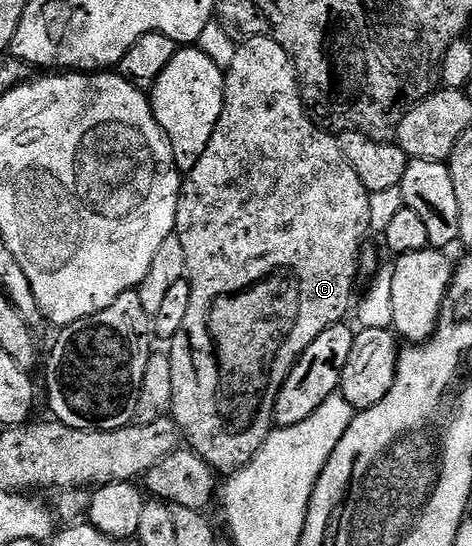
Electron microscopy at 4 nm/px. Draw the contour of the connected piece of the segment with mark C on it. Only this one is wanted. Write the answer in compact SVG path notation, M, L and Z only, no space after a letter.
M266 35L264 37L251 37L242 40L235 51L235 59L231 59L231 67L224 70L225 75L225 102L223 103L223 111L219 115L219 123L215 127L215 131L211 135L211 143L207 143L207 151L203 151L203 155L199 155L199 163L195 163L195 167L190 173L184 174L181 182L181 198L177 204L177 227L175 236L179 239L179 243L183 243L183 255L187 255L187 267L185 268L185 276L191 287L191 307L187 307L187 315L183 318L183 327L179 327L179 331L173 336L172 341L168 342L167 352L171 359L171 395L173 396L173 407L171 410L172 420L177 422L177 428L187 440L188 448L197 453L203 460L207 462L218 474L232 475L237 473L247 463L251 463L251 459L255 459L257 453L262 452L265 447L265 440L271 435L274 428L273 408L275 407L275 399L279 395L279 391L283 387L283 383L287 379L287 375L293 370L293 364L303 355L303 351L307 351L307 347L311 347L311 343L323 331L327 331L327 327L332 325L340 325L346 320L345 312L350 312L353 297L353 279L359 275L359 262L361 260L361 250L365 242L365 236L370 236L369 227L369 192L367 187L363 187L363 182L359 179L359 175L355 175L355 167L351 167L351 163L347 163L347 159L341 150L340 140L332 132L326 131L311 116L305 99L301 95L301 82L297 79L297 69L293 65L293 60L287 55L284 47L273 40L272 37Z

